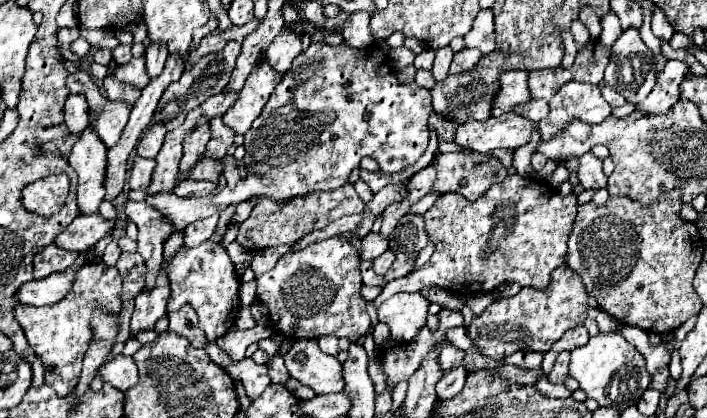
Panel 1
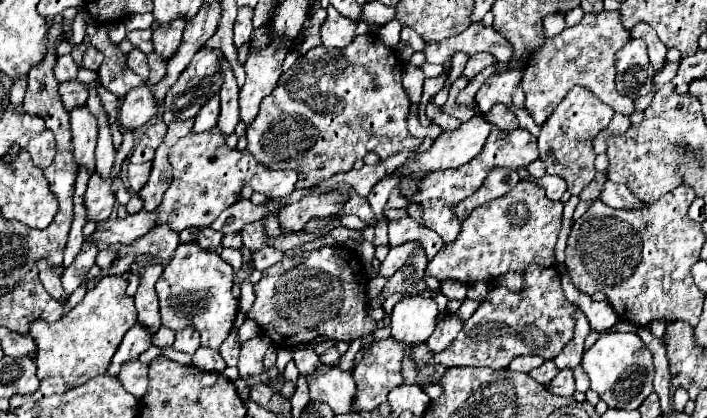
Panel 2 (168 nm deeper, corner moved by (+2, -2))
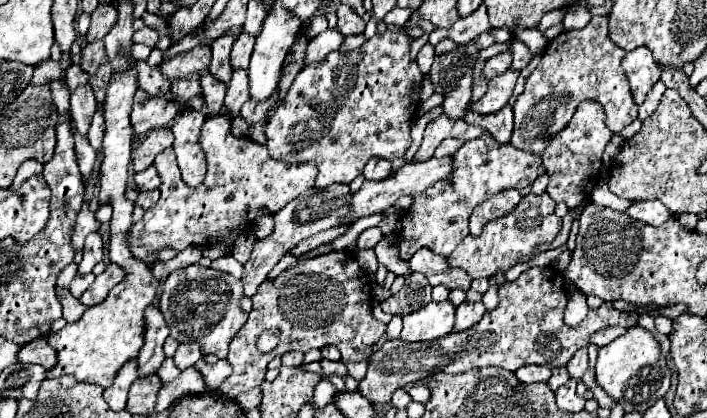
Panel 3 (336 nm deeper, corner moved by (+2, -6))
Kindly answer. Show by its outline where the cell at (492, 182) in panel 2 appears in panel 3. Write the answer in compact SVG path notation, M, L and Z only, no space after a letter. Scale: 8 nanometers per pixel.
M504 190L496 196L492 196L490 200L486 200L486 204L478 206L470 218L470 234L478 236L478 232L482 232L482 228L498 218L498 216L506 216L506 212L514 210L520 202L520 192L518 190Z

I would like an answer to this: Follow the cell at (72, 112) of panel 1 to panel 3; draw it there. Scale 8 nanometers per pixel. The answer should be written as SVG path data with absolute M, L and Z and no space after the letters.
M70 64L70 68L66 70L66 80L68 80L70 90L74 90L74 88L86 84L86 82L88 82L88 76L86 76L86 72L80 68L80 64Z

